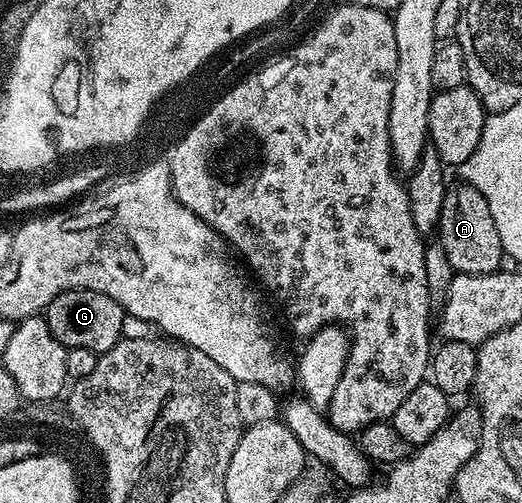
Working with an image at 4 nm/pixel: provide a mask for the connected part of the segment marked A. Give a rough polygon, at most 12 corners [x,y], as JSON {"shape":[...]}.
{"shape":[[452,184],[437,243],[456,273],[500,272],[505,254],[481,191]]}

